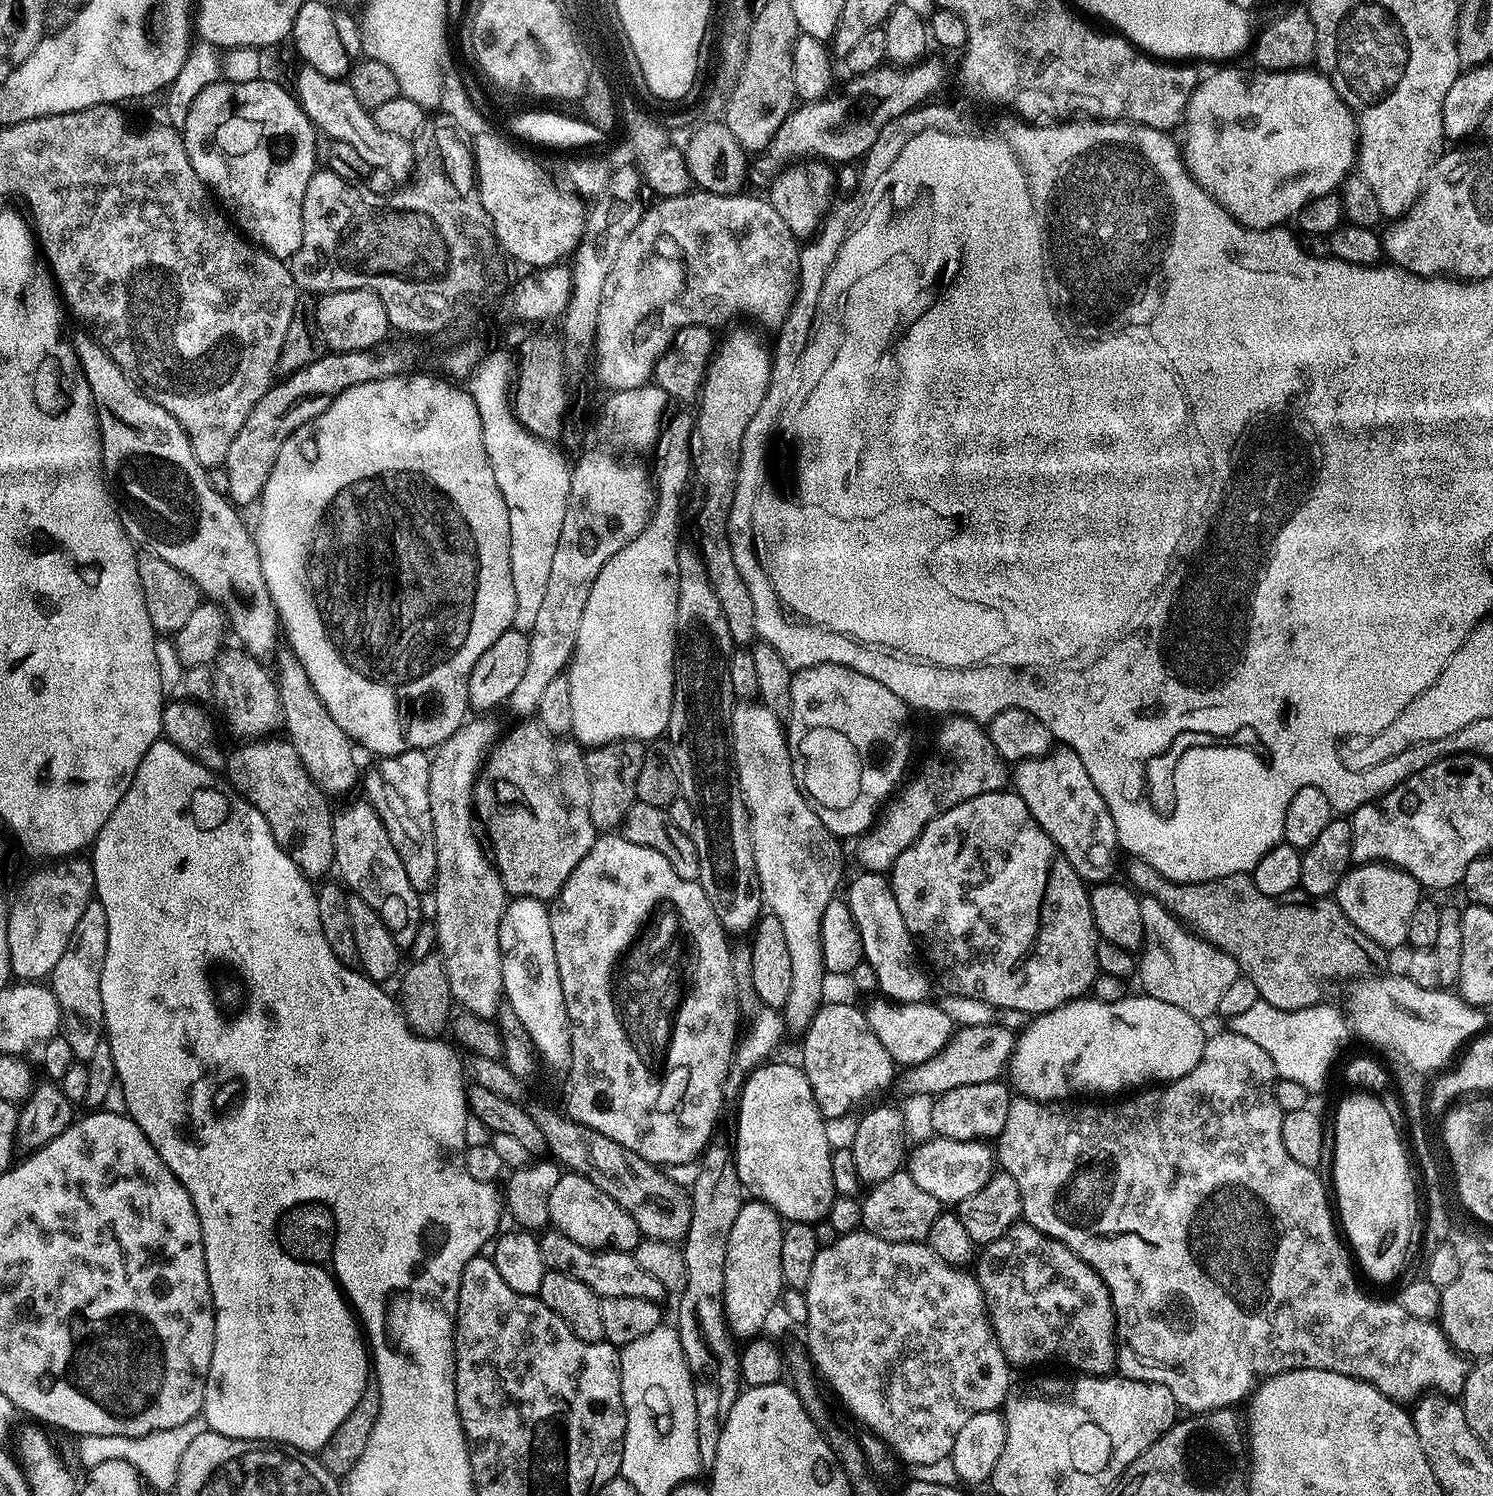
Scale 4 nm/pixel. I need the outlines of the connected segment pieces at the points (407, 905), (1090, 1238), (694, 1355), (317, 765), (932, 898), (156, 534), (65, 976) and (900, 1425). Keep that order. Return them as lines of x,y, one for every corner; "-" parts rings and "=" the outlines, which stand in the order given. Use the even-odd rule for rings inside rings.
361,802
348,804
341,812
337,811
332,817
332,825
335,867
338,872
340,868
339,879
346,885
349,893
360,896
362,902
366,902
366,906
376,909
397,946
408,950
422,921
422,896
414,890
414,886
410,886
410,878
406,878
402,858
398,858
398,850
394,850
394,842
390,842
390,834
382,818
378,818
371,804
=
1229,1030
1216,1032
1213,1036
1211,1033
1204,1041
1202,1058
1198,1062
1198,1066
1194,1066
1194,1070
1190,1070
1190,1074
1165,1083
1163,1086
1145,1087
1143,1090
1129,1095
1132,1097
1129,1100
1122,1101
1121,1104
1108,1104
1112,1102
1041,1102
1029,1100
1026,1096
1017,1095
1010,1106
1010,1114
1006,1114
1006,1126
1002,1126
1000,1135
995,1141
994,1152
998,1157
999,1167
1003,1171
1008,1172
1010,1178
1014,1178
1014,1182
1018,1182
1018,1190
1022,1198
1023,1219
1036,1227
1038,1231
1046,1233
1047,1236
1053,1236
1055,1240
1061,1240
1075,1256
1081,1256
1104,1279
1104,1285
1108,1287
1108,1292
1112,1296
1112,1310
1116,1313
1116,1347
1118,1349
1119,1371
1129,1380
1148,1380
1151,1384
1166,1386
1166,1390
1170,1390
1170,1394
1174,1394
1176,1403
1181,1409
1189,1408
1187,1410
1189,1413
1199,1414
1211,1412
1213,1408
1232,1408
1236,1406
1236,1403
1243,1396
1244,1399
1251,1397
1252,1393
1268,1377
1277,1376
1283,1372
1293,1372
1296,1368
1330,1370
1338,1374
1346,1374
1350,1378
1361,1380
1370,1386
1374,1386
1383,1396
1397,1402
1405,1402
1404,1400
1409,1400
1409,1402
1415,1401
1417,1397
1427,1393
1429,1390
1435,1390
1437,1393
1449,1398
1459,1397
1463,1393
1470,1364
1457,1349
1452,1347
1449,1337
1447,1335
1443,1336
1445,1333
1442,1331
1441,1325
1431,1320
1419,1320
1416,1317
1412,1317
1398,1302
1387,1304
1384,1300
1371,1300
1360,1289
1360,1284
1356,1281
1357,1273
1354,1271
1353,1257
1350,1255
1345,1241
1338,1235
1338,1224
1334,1219
1334,1208
1330,1203
1330,1192
1326,1184
1326,1189
1324,1189
1324,1184
1320,1181
1319,1175
1321,1173
1315,1168
1302,1166
1302,1162
1294,1162
1294,1158
1290,1158
1290,1154
1286,1154
1286,1146
1282,1146
1282,1113
1276,1101
1274,1091
1274,1081
1277,1079
1277,1076
1271,1058
1267,1056
1266,1050
1262,1050
1262,1047
1258,1046
1257,1043
1244,1038
1240,1033
1234,1033
=
709,1146
699,1157
700,1173
690,1187
692,1201
692,1217
690,1230
684,1235
682,1251
686,1258
686,1290
679,1293
680,1305
676,1308
674,1327
680,1336
684,1357
692,1375
694,1386
694,1410
696,1411
696,1429
698,1430
698,1454
705,1465
710,1466
716,1457
718,1440
722,1438
722,1430
726,1426
726,1418
730,1414
730,1406
739,1398
742,1391
740,1378
740,1353
732,1331
728,1329
728,1319
724,1309
724,1271
726,1270
726,1242
730,1238
730,1230
734,1226
734,1218
738,1218
738,1210
746,1202
746,1193
738,1178
738,1170
731,1151
=
290,650
280,660
280,676
278,672
278,687
280,689
280,714
282,728
285,728
287,739
291,740
294,750
298,750
298,758
306,766
310,778
325,793
348,792
357,787
358,772
356,776
356,756
352,753
353,741
330,718
330,710
318,698
318,690
310,682
310,674
298,662
298,658
=
1001,790
990,794
978,794
978,798
970,798
950,810
941,812
939,816
924,827
916,843
910,845
892,863
890,869
890,883
892,893
898,902
898,910
902,910
902,922
906,922
906,930
910,930
913,941
918,945
919,951
924,952
926,959
932,963
940,984
945,993
954,996
965,996
986,1001
996,1010
1013,1008
1016,1012
1032,1012
1039,1014
1049,1012
1072,1000
1079,1000
1091,989
1098,975
1096,967
1096,945
1098,933
1094,914
1088,897
1089,889
1085,881
1076,873
1076,867
1060,855
1058,846
1038,826
1038,822
1030,814
1026,802
1014,790
=
87,338
81,344
75,345
76,354
80,358
80,365
84,371
86,382
90,386
90,394
92,395
92,402
96,410
96,420
100,424
100,456
104,460
104,474
107,483
110,485
111,491
128,508
133,508
136,513
133,514
132,520
140,528
132,528
130,535
137,545
143,546
145,544
147,551
153,556
162,558
166,562
170,562
170,566
174,566
178,570
182,570
182,574
186,574
192,581
195,582
197,588
209,601
216,601
224,612
226,613
227,623
230,625
231,631
236,631
236,636
241,640
243,651
247,655
257,658
265,658
276,648
276,632
281,631
280,622
276,614
276,607
270,598
270,590
266,586
266,578
262,574
262,562
260,555
256,549
256,542
250,528
244,525
244,520
239,516
237,509
234,507
231,500
223,491
215,492
212,489
212,484
208,481
209,473
200,465
198,458
194,458
192,447
188,441
188,435
182,430
182,426
173,418
169,412
162,410
162,406
158,406
158,402
154,402
150,397
144,395
135,384
132,383
130,377
124,373
119,366
114,362
114,358
110,358
110,354
105,348
101,348
96,343
95,339
=
93,898
82,910
66,954
58,958
50,977
52,993
60,1007
62,1034
70,1042
70,1050
77,1061
87,1062
94,1055
100,1040
105,1039
104,1011
102,1010
102,966
106,962
106,910
102,910
99,900
=
863,1228
856,1229
853,1232
843,1233
838,1242
834,1242
833,1246
821,1248
818,1258
814,1258
814,1270
810,1274
810,1282
807,1288
803,1289
803,1294
806,1300
806,1306
809,1307
809,1318
806,1325
806,1331
808,1331
808,1352
812,1355
812,1360
816,1363
817,1370
824,1375
825,1382
836,1391
837,1398
864,1423
863,1427
867,1431
873,1432
875,1436
880,1437
899,1459
901,1456
905,1460
908,1466
936,1463
939,1460
949,1459
952,1454
952,1447
954,1446
954,1438
958,1434
958,1430
962,1430
962,1426
966,1426
966,1422
970,1422
970,1418
974,1418
974,1414
997,1411
1003,1405
1005,1398
1010,1395
1010,1388
1008,1388
1008,1371
1010,1371
1010,1365
1007,1358
1002,1354
999,1344
994,1342
994,1333
990,1327
988,1313
984,1306
984,1294
980,1291
980,1284
977,1282
975,1275
971,1271
961,1270
957,1265
947,1264
944,1259
938,1258
938,1254
925,1243
892,1243
889,1240
878,1238
877,1235
870,1234

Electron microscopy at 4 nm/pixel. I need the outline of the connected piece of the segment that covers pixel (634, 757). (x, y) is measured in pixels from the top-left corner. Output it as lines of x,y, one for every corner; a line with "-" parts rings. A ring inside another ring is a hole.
615,740
589,747
584,754
590,778
590,818
597,833
608,834
623,825
632,804
637,803
638,773
642,770
645,745
638,740

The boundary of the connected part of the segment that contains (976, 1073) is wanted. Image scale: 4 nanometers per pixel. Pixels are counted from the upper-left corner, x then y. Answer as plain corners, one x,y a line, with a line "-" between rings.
999,1022
986,1025
970,1025
957,1027
948,1044
938,1054
934,1054
926,1062
911,1065
908,1072
908,1088
920,1096
935,1098
946,1090
954,1090
958,1086
970,1086
978,1082
1000,1080
1000,1071
1009,1067
1014,1047
1014,1032
1003,1028

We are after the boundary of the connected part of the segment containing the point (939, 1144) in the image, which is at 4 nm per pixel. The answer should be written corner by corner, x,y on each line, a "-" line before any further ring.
931,1138
916,1149
911,1149
906,1160
906,1171
912,1175
914,1182
926,1190
926,1194
934,1194
948,1206
959,1205
961,1200
970,1198
970,1194
978,1194
982,1186
994,1175
994,1152
987,1143
979,1140
945,1140

